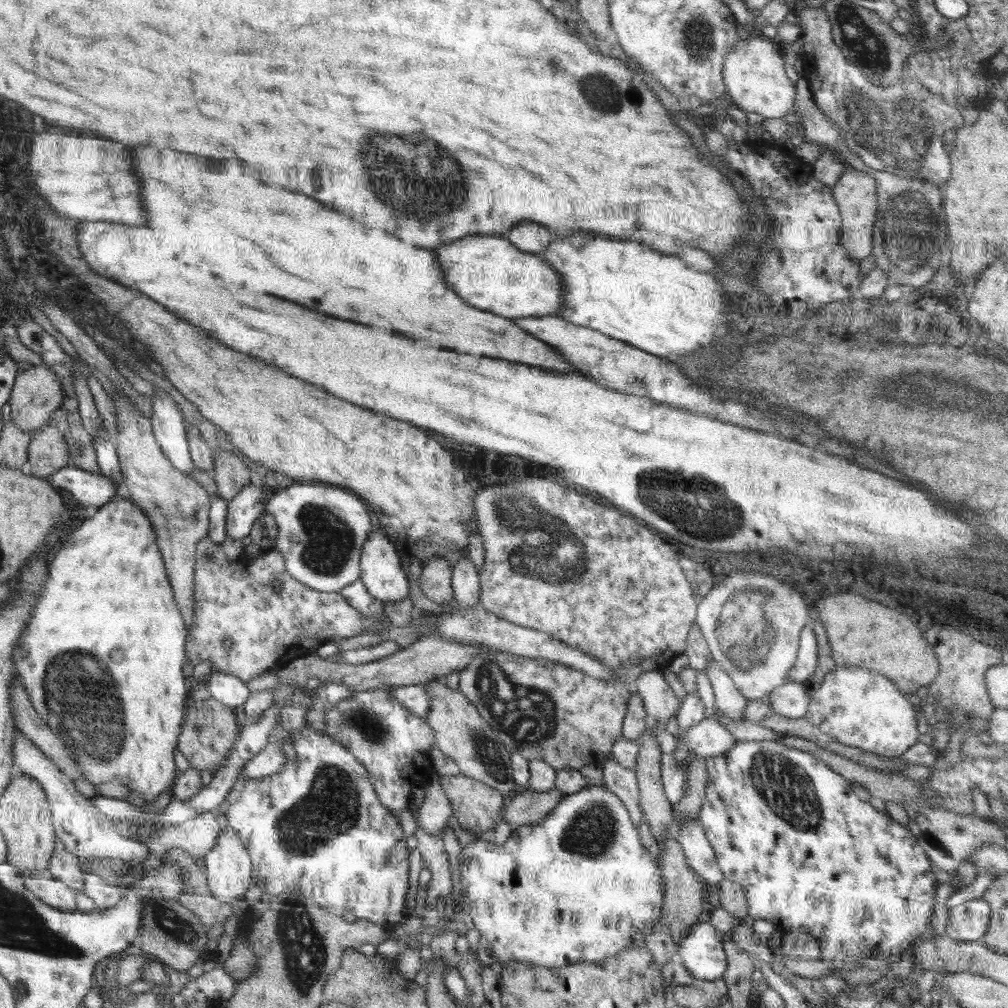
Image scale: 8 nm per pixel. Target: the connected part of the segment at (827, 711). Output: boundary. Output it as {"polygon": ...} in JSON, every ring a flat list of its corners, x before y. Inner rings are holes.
{"polygon":[[836,666,823,677,820,688,816,690,809,702,805,717,840,744,847,744,865,751,870,751,888,758,899,757,922,736,918,732,915,708,904,693,895,684,879,672,869,668]]}

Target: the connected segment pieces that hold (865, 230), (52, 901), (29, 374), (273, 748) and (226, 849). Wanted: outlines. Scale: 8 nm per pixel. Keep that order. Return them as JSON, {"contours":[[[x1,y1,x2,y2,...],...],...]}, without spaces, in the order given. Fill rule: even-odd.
{"contours":[[[846,168,843,175,832,187,834,202,840,209,842,228,841,243,847,248,849,255,855,260,865,259,873,250,873,228,878,208,877,182,864,171]],[[24,871,22,878,26,882,28,890,35,894,44,904,59,909,60,912,77,911,76,891,69,888,60,880,52,877,52,873,46,871]],[[48,365,29,366,15,380,14,395,11,397,11,404,8,405,12,412,12,424,31,433,46,427,49,425,50,416,60,407,62,397,64,393,61,382]],[[275,722,275,727,270,734,268,744,243,766,241,774,244,777,261,779,265,776,278,774,281,766,288,761,282,755,280,747,282,740,293,738,294,733,288,732,279,722]],[[227,825,219,830,216,844,210,852,205,854,208,889,210,889,211,895,218,899,218,902,236,902,238,898,242,898,246,894,248,884,254,876,254,872,250,872,250,866,253,866,253,864,250,864,250,859,251,855,235,829]]]}

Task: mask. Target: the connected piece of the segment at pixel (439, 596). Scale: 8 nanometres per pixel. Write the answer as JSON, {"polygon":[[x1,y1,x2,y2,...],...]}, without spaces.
{"polygon":[[436,555,422,564,419,587,434,603,448,604,453,599,451,569,445,558]]}

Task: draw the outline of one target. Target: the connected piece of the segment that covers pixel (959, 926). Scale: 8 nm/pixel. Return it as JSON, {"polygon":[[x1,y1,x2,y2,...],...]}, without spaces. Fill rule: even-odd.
{"polygon":[[982,898,949,908,946,936,958,941,981,940,988,930,991,912,992,908]]}

